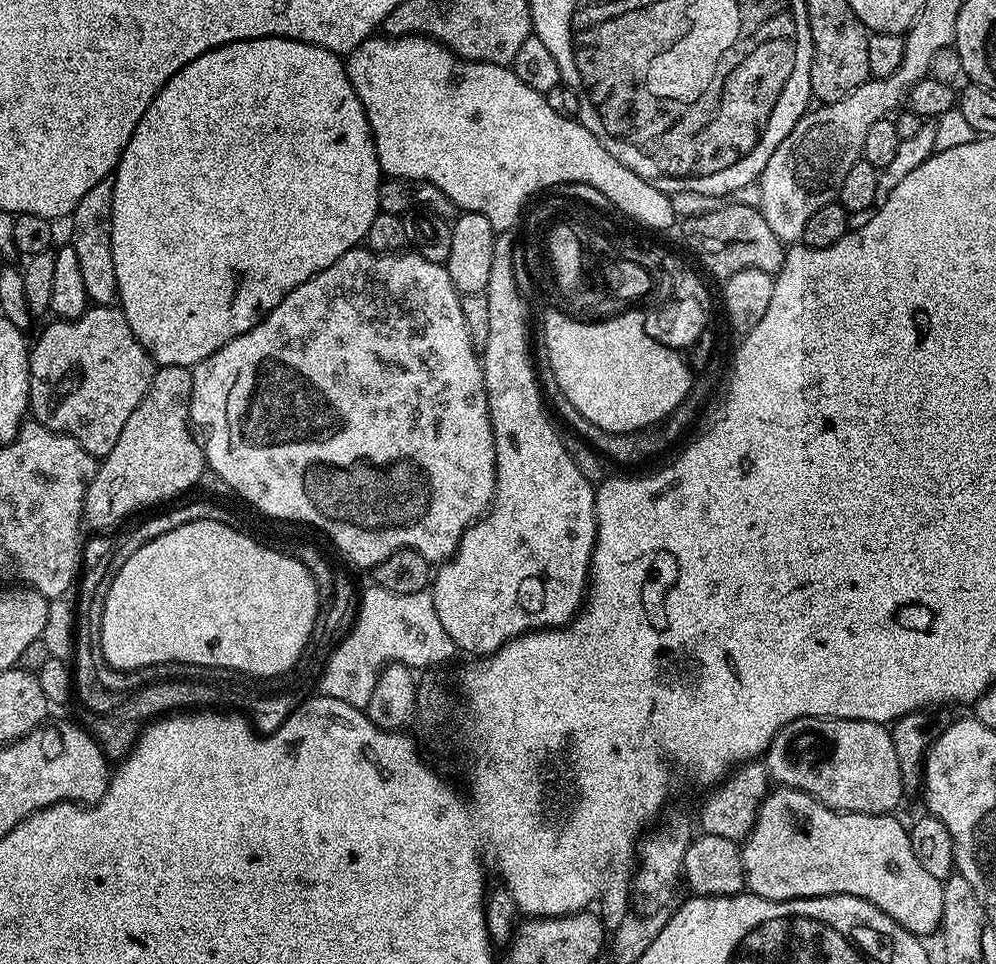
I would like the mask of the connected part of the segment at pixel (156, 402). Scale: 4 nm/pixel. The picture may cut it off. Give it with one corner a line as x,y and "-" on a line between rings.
170,366
157,367
152,375
150,386
134,414
126,426
122,426
122,434
115,444
114,450
99,461
94,478
88,484
84,499
83,523
98,531
104,532
115,524
123,522
127,516
156,504
159,500
168,500
171,496
180,496
187,488
195,489
206,472
206,461
201,441
194,435
190,427
190,394
192,393
192,368

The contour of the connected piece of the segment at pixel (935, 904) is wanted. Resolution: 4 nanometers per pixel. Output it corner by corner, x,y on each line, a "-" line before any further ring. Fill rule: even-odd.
783,786
773,787
762,802
762,806
758,810
758,818
752,827
752,832
748,836
748,839
743,841
740,850
742,862
744,863
744,883
747,891
753,896
761,896
767,900
805,900
806,898
814,898
815,896
857,896
863,900
869,900
874,906
878,906
878,910
890,914
890,918
894,918
894,922
898,922
914,935
921,938
928,938
928,935
935,928
937,931
944,923
944,915
942,914
944,881
934,878
918,862
918,857
914,854
914,846
911,845
909,829
907,827
903,828
895,820
896,818
892,814
875,816
874,814
858,814
857,812
836,812
832,808
827,808
822,802
818,802
818,798
814,798
808,792
803,792
797,788
785,788

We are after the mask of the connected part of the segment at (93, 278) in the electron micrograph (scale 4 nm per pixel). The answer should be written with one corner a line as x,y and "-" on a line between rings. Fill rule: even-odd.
112,176
102,178
98,186
93,186
74,206
70,217
72,223
72,240
70,246
78,254
78,267
82,270
82,279
86,286
89,301
96,306
112,306
118,300
118,274
114,274
114,250
112,249
112,207
114,206
114,179

